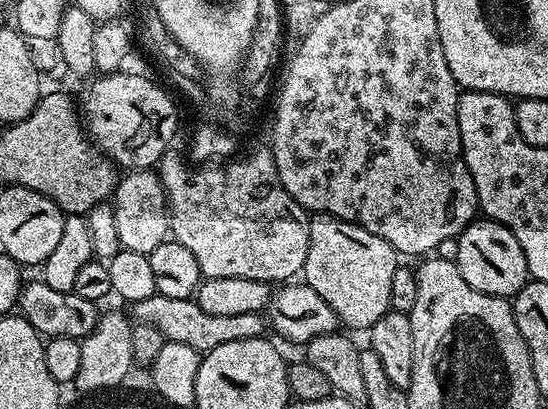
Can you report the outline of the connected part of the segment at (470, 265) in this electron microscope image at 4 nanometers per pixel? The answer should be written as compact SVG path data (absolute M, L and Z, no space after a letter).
M476 220L459 233L458 240L455 267L465 276L465 284L477 288L477 292L511 300L529 281L525 252L521 252L517 236L499 222Z

